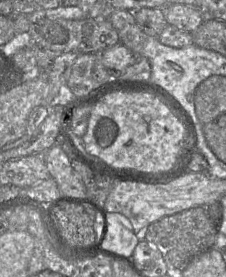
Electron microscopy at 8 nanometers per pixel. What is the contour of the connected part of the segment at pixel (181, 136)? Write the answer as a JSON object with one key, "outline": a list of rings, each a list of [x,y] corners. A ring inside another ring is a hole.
{"outline":[[[116,91],[103,97],[91,108],[82,139],[87,155],[101,158],[111,168],[148,174],[176,171],[189,147],[186,125],[160,98],[149,92]]]}

